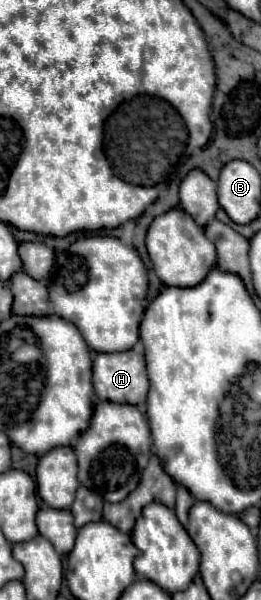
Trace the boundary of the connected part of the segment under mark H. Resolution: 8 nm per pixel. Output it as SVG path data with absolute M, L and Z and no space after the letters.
M135 349L97 355L93 361L93 387L103 401L143 405L149 391L145 357Z

